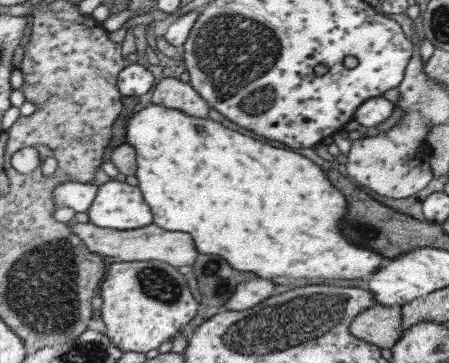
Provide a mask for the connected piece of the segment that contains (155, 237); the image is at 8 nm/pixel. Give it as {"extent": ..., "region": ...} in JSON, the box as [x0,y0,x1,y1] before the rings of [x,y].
{"extent":[69,222,198,268],"region":[[[76,222],[69,227],[69,230],[80,239],[88,251],[97,253],[100,256],[114,257],[119,262],[154,260],[177,268],[181,265],[191,266],[196,257],[198,257],[198,252],[194,249],[190,234],[183,231],[168,231],[158,227],[156,224],[118,231],[96,227],[90,222]]]}

